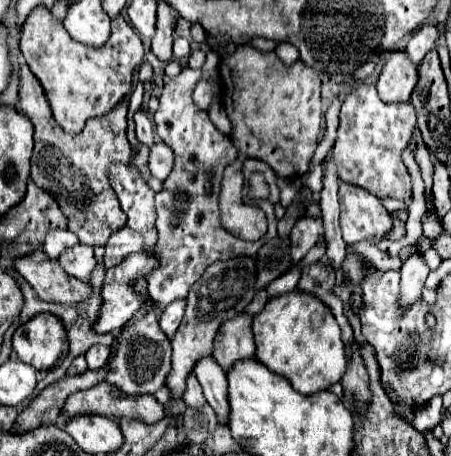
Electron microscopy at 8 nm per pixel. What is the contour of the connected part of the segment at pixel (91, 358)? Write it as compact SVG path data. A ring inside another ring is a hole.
M92 345L86 351L88 369L100 369L108 361L108 355L110 355L110 347L106 347L106 345Z

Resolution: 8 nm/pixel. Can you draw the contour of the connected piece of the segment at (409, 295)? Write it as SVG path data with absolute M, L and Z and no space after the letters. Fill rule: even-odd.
M414 251L414 255L410 259L406 259L402 263L402 283L400 283L400 311L410 309L410 303L416 303L422 297L422 287L428 275L428 265L422 261L422 255L418 251Z

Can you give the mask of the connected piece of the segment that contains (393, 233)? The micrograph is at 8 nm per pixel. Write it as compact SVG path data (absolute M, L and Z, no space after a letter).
M390 213L390 215L392 215L392 229L390 229L390 235L386 235L386 239L390 239L390 241L402 239L406 235L406 223L400 221L394 213Z

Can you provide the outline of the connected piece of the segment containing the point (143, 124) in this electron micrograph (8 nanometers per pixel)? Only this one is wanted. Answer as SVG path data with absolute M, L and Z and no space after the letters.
M138 111L134 115L134 123L136 123L136 137L138 137L138 141L142 145L146 145L146 147L152 147L154 145L154 129L150 127L152 123L146 117L146 113L144 111Z

